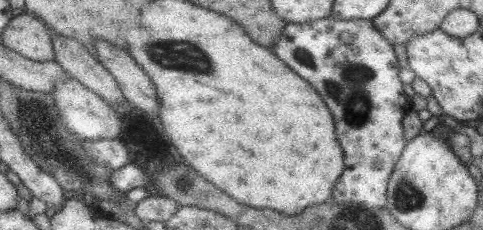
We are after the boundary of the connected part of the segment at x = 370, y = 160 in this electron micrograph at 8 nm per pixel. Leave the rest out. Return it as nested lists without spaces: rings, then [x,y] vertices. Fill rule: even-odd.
[[[329,16],[301,24],[287,23],[279,38],[268,49],[287,68],[306,80],[317,94],[321,94],[323,104],[333,114],[335,136],[343,152],[343,172],[333,184],[329,203],[354,203],[366,209],[383,209],[388,178],[406,146],[401,120],[411,110],[410,99],[403,93],[402,83],[397,77],[399,64],[392,44],[381,36],[370,20],[339,20]]]

